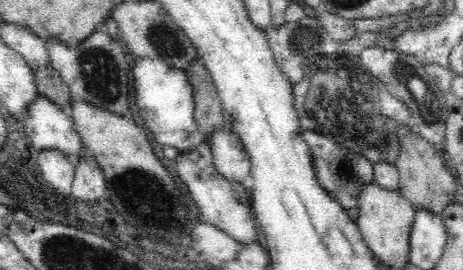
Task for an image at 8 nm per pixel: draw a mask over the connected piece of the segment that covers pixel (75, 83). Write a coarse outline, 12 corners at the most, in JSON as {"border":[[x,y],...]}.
{"border":[[106,31],[48,39],[72,101],[128,117],[126,49]]}

